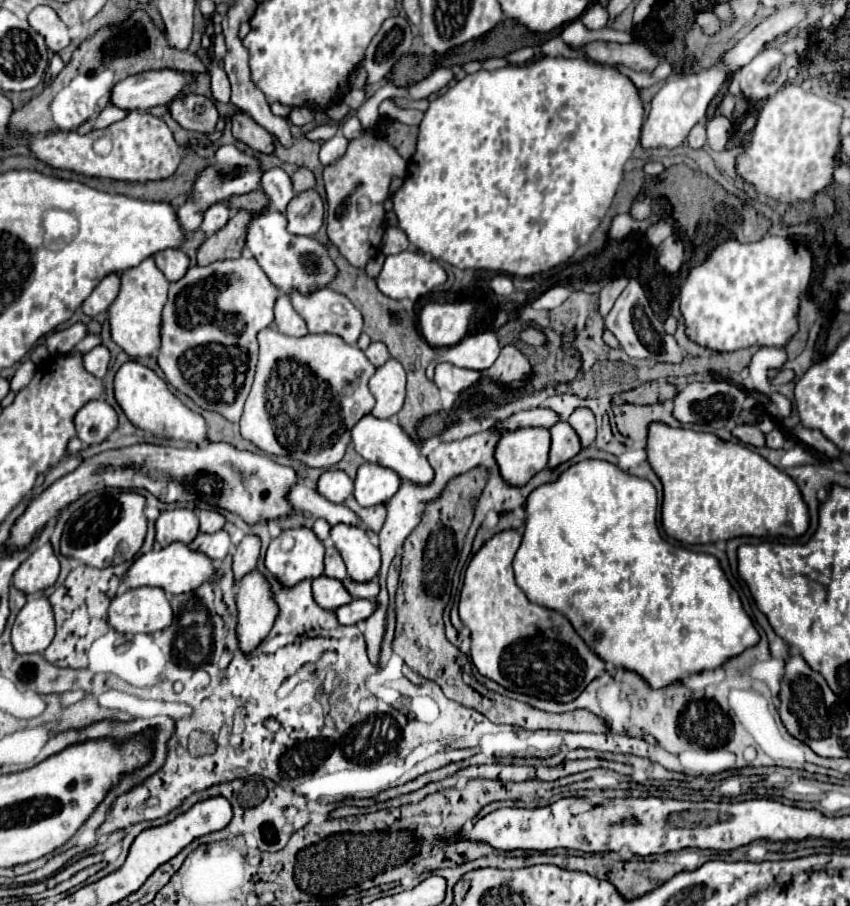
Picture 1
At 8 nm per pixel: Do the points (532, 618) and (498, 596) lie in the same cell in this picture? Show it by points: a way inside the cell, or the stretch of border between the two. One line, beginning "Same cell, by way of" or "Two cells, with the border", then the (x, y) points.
Same cell, by way of (511, 610)

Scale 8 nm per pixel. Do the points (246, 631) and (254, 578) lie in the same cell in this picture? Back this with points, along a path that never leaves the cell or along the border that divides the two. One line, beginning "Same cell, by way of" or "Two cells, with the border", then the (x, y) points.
Same cell, by way of (255, 628)

